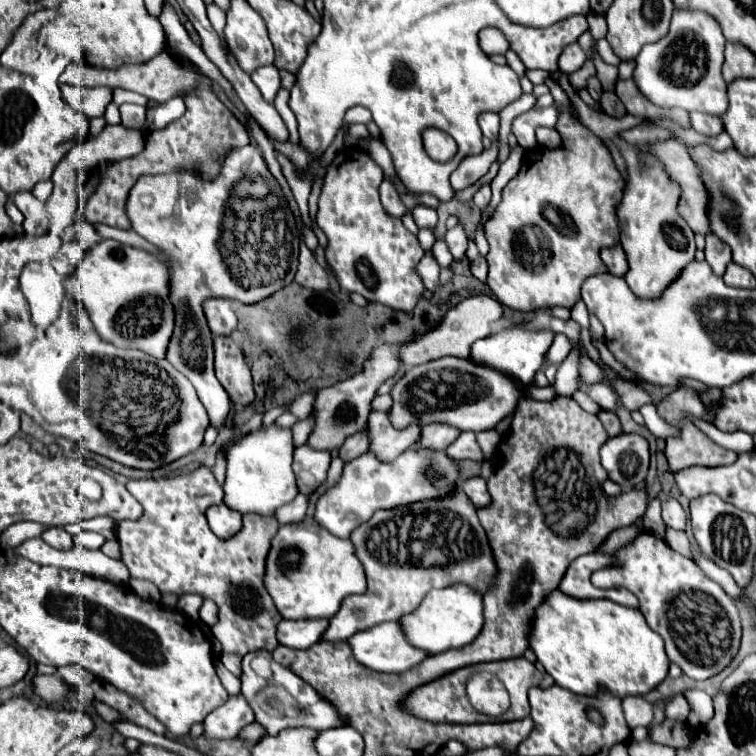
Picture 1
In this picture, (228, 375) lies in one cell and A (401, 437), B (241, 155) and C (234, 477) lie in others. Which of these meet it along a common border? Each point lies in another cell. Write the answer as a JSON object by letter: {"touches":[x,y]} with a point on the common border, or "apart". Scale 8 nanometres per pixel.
{"A":"apart","B":{"touches":[215,372]},"C":"apart"}

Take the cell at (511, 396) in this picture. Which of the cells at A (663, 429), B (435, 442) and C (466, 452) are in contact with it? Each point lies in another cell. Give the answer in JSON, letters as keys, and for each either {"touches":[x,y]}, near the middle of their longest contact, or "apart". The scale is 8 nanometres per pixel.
{"A":"apart","B":{"touches":[444,424]},"C":{"touches":[468,430]}}

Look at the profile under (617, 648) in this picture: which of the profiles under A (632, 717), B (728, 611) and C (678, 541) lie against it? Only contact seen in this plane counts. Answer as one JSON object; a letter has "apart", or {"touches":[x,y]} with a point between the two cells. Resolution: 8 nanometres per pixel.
{"A":{"touches":[632,695]},"B":{"touches":[655,633]},"C":"apart"}

